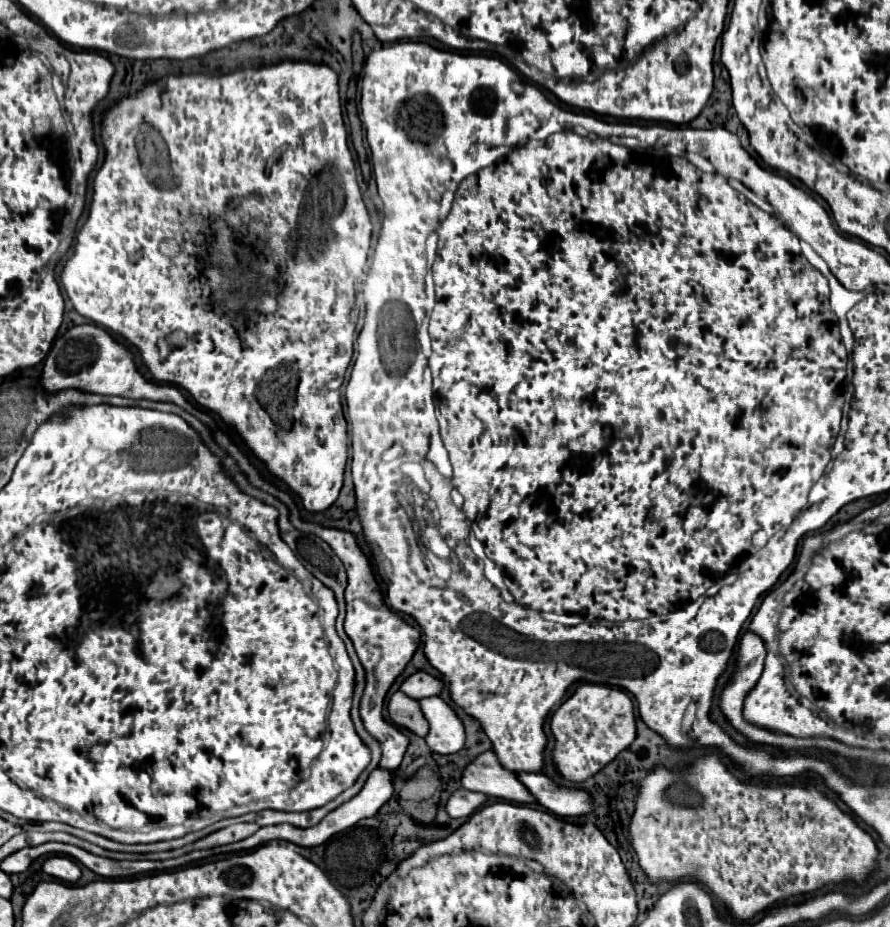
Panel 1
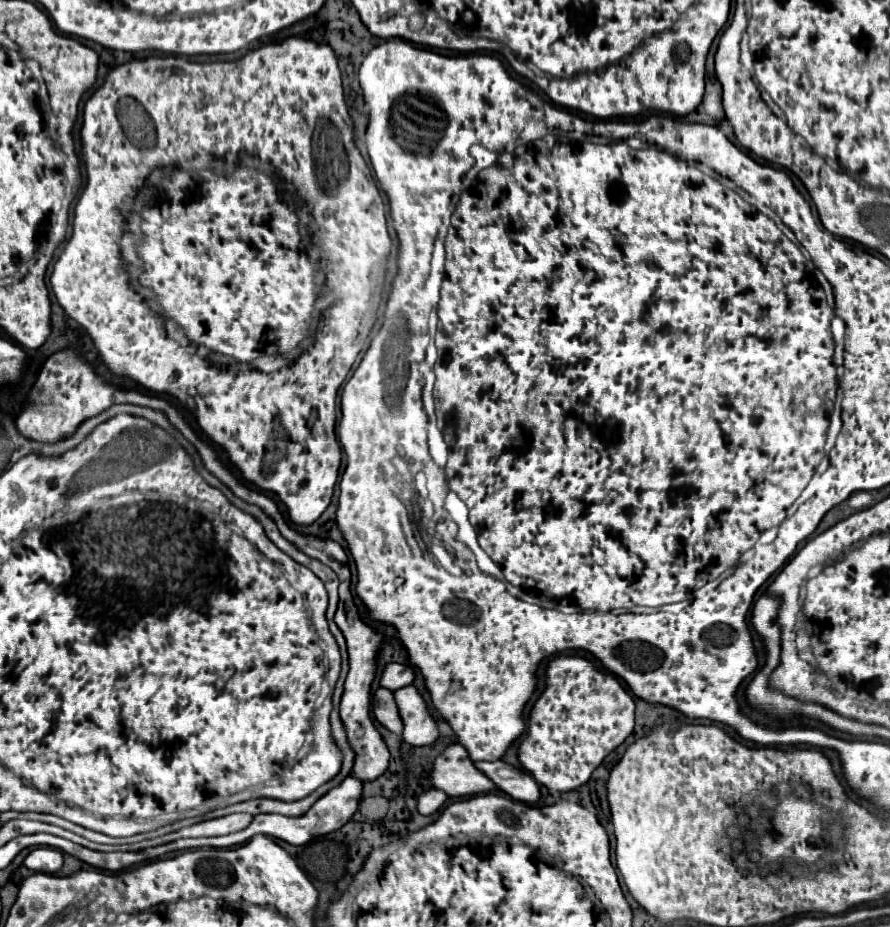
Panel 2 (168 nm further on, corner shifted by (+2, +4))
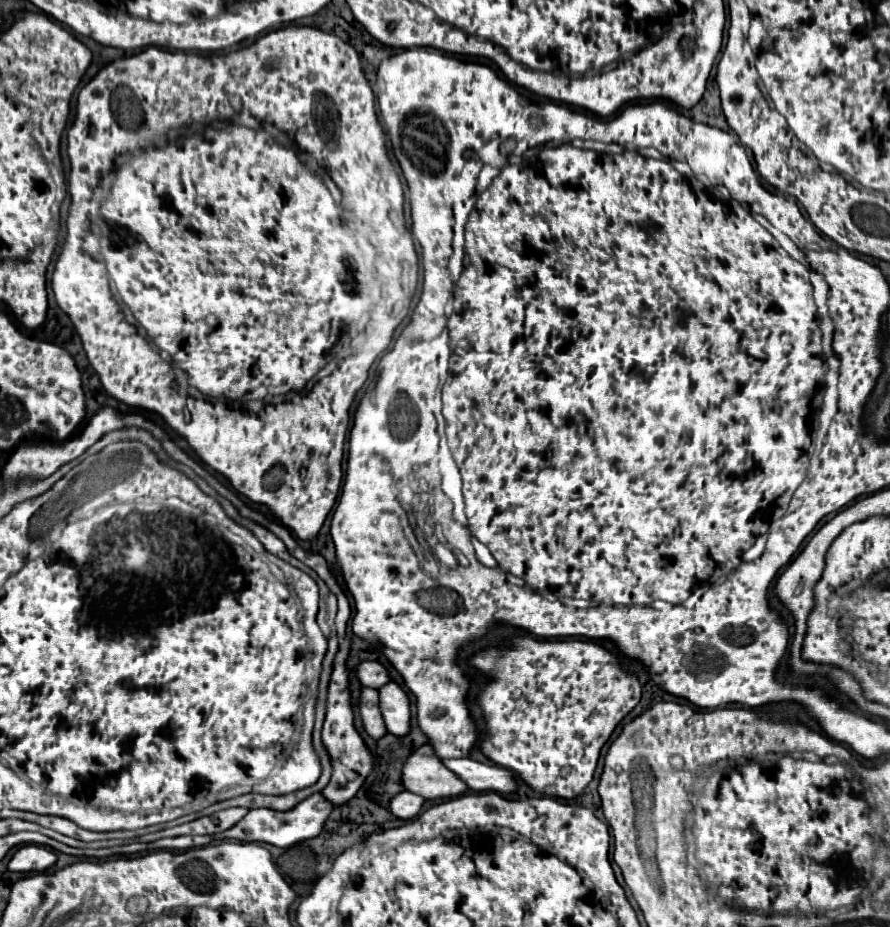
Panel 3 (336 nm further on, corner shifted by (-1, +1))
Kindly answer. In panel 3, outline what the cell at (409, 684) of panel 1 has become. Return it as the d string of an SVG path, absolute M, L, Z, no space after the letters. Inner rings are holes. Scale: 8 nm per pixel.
M362 661L362 663L358 663L356 677L358 677L360 685L372 687L372 689L378 689L378 687L382 687L382 683L390 681L388 671L378 661Z

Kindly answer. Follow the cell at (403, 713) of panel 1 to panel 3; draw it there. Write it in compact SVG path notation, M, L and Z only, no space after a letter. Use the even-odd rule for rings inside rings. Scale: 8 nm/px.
M360 691L360 717L364 731L372 739L380 739L386 735L386 727L382 723L382 715L378 711L378 691Z

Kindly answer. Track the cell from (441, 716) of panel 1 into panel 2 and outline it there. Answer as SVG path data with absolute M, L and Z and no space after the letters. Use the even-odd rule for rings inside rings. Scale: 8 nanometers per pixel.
M415 686L395 690L399 714L403 716L403 740L411 746L429 746L439 738L439 726Z

